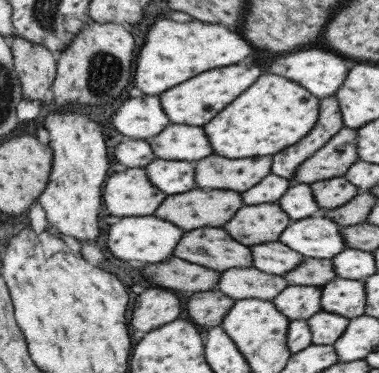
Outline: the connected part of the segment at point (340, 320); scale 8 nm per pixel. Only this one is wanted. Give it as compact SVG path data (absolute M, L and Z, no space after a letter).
M324 311L313 314L306 320L311 334L310 345L333 345L333 342L345 331L347 321L347 318Z

